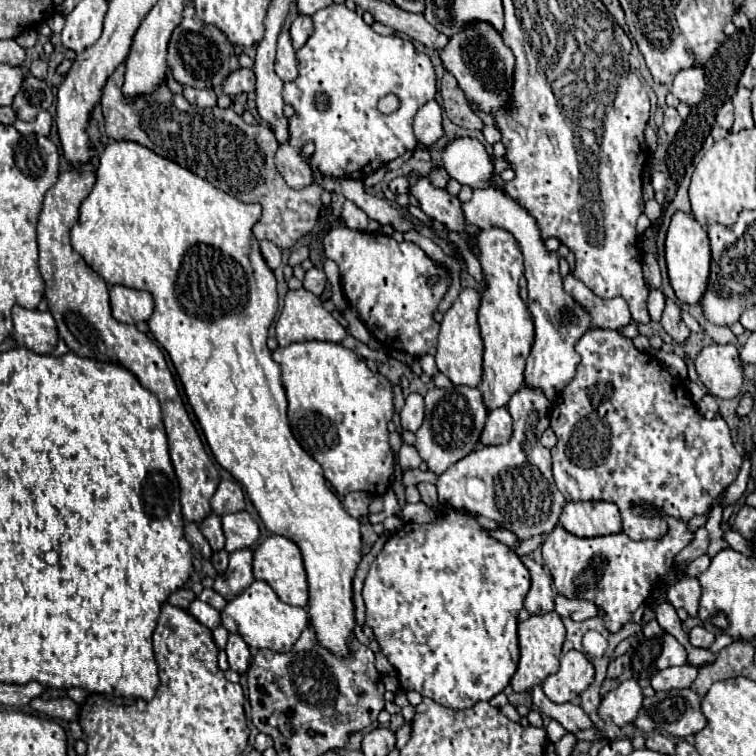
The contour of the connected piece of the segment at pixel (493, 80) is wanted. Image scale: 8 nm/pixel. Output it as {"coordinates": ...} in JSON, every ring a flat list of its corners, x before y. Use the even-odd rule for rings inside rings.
{"coordinates":[[475,23,475,27,467,27,467,31,449,39,449,45,441,51,441,61,443,67,455,75,467,99,479,103,485,113,497,111,503,103,507,103,507,87,511,87,515,59,511,49,503,45,501,35,493,27,487,27,487,23]]}

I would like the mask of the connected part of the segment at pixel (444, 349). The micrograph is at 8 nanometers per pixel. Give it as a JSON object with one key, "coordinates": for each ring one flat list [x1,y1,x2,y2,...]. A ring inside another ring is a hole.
{"coordinates":[[463,289,455,303,447,309,441,321,441,333,439,333,439,343,437,343,437,353,435,361,437,367,443,375,451,379,453,385,467,385,467,387,477,387,481,383,483,375,483,341,479,333,479,323,477,323,477,311,479,311,481,295,475,289]]}

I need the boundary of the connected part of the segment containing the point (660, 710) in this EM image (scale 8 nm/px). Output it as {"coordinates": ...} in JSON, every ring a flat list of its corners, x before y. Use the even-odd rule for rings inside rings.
{"coordinates":[[671,689,657,693,655,697,645,697,643,711,635,725,641,731,661,731,671,737,697,735,707,719,701,711,701,697,691,689]]}

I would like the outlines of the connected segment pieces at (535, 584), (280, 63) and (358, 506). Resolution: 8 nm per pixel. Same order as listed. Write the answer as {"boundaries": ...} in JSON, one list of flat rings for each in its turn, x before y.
{"boundaries":[[[521,557,523,565,531,573,531,589,525,597,525,609,533,615,541,615,547,611,553,611,553,587,551,587,551,575,543,569,543,565,535,563,531,557]],[[289,31,279,33,277,41,277,57,275,57,275,73,279,75,281,81,293,81,297,77,297,59,295,59,295,49,291,45]],[[351,493,343,499,343,505,347,509,347,513,355,519,363,519,369,515,369,505,371,505,373,497,369,493]]]}

